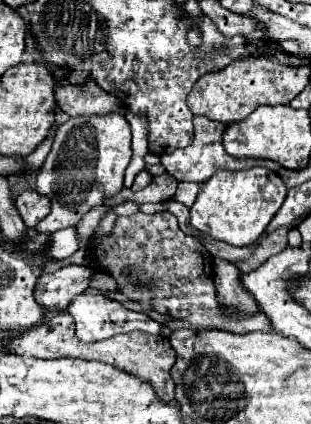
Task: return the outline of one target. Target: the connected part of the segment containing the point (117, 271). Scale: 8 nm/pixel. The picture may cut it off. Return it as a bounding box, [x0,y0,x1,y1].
[92,211,270,333]

